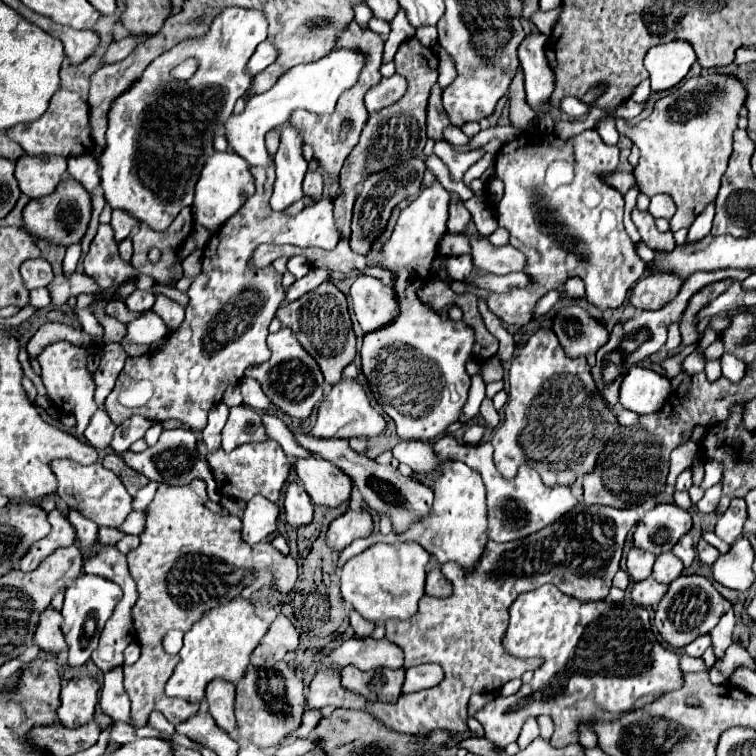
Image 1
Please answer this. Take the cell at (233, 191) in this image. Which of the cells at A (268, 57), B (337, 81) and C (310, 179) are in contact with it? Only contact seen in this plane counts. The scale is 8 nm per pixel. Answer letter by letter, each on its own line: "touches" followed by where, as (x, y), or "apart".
A: apart
B: touches (239, 157)
C: apart

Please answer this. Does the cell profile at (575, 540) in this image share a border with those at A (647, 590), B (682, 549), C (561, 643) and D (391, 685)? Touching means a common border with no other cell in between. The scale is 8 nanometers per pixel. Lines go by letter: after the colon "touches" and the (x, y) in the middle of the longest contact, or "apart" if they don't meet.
A: apart
B: apart
C: touches (530, 591)
D: touches (386, 702)

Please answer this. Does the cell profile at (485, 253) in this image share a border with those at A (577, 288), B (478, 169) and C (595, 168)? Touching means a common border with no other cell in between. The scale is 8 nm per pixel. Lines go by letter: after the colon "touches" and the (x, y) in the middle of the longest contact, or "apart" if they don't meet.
A: apart
B: apart
C: touches (520, 254)

